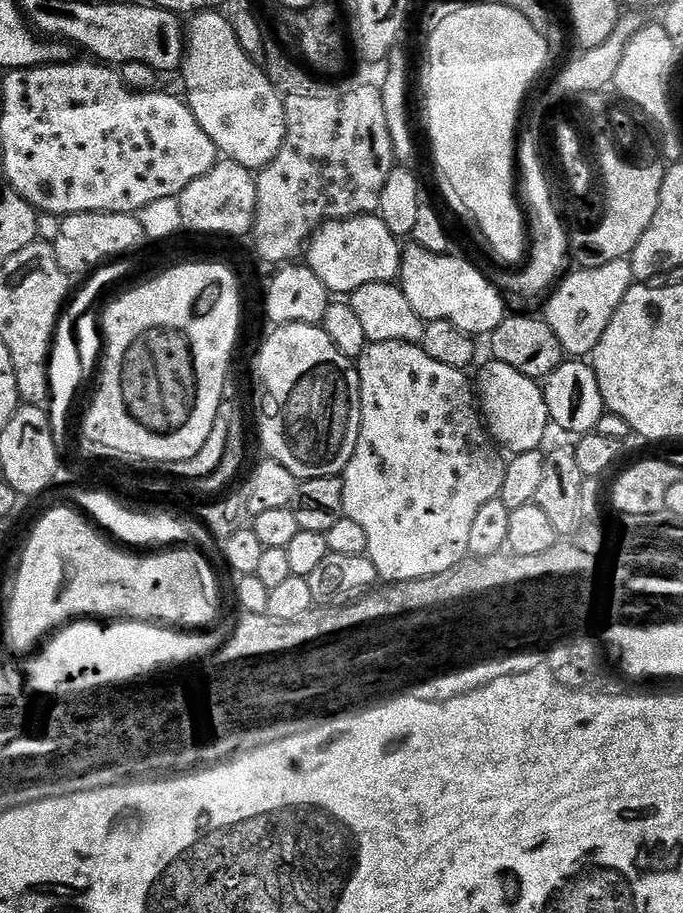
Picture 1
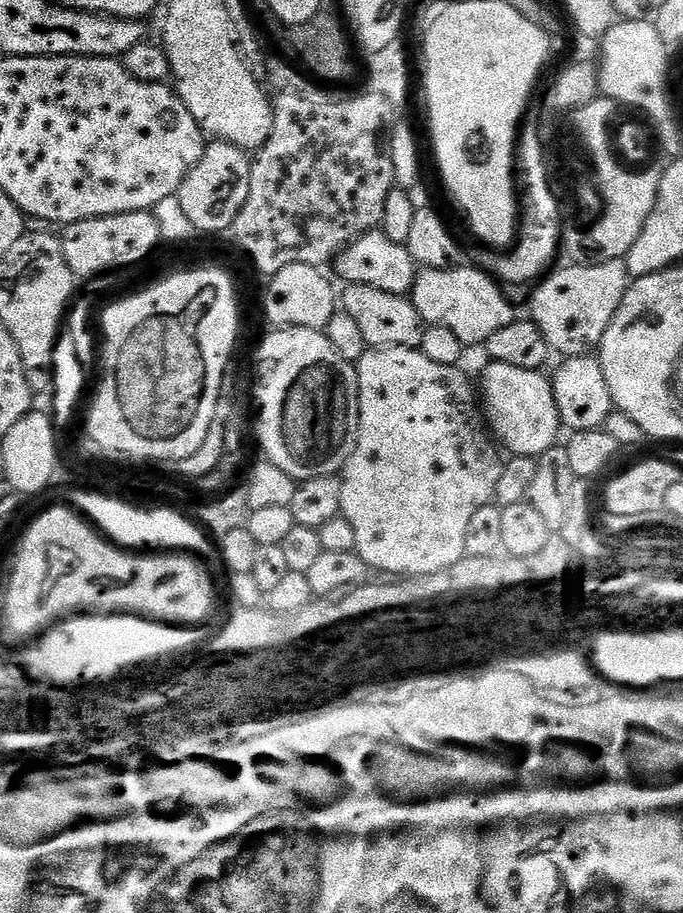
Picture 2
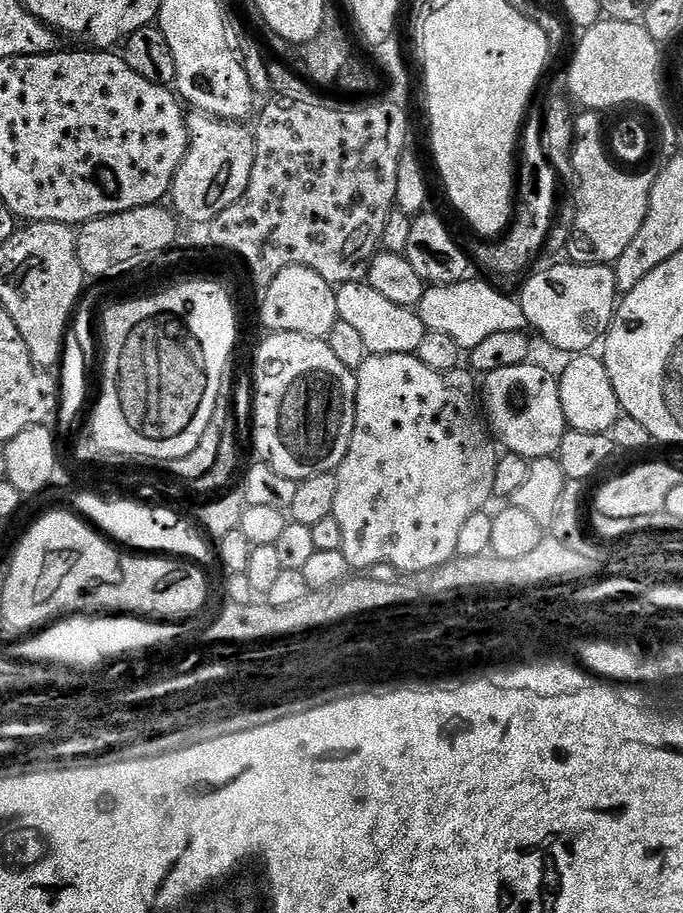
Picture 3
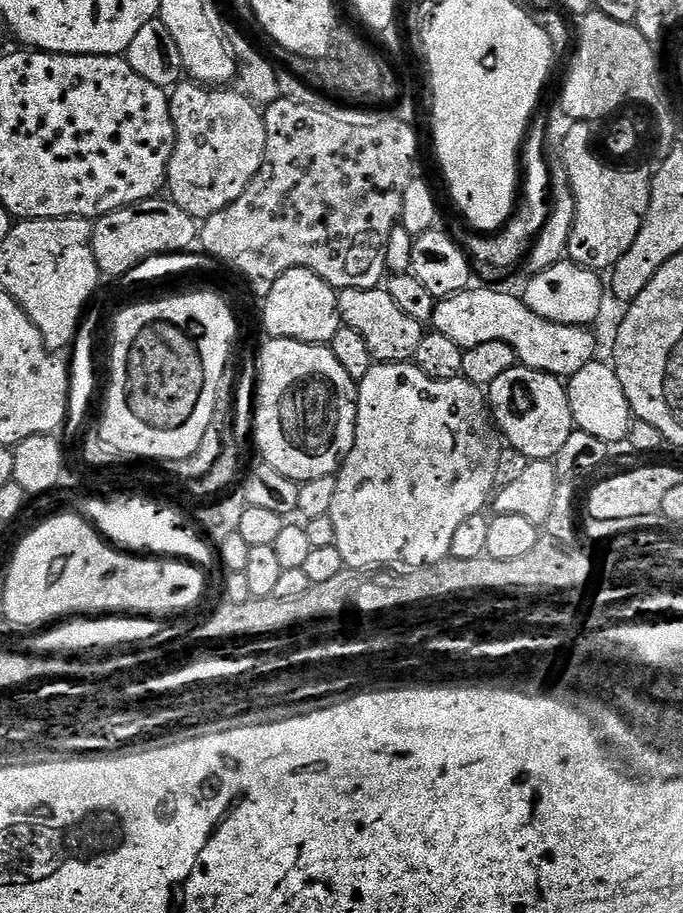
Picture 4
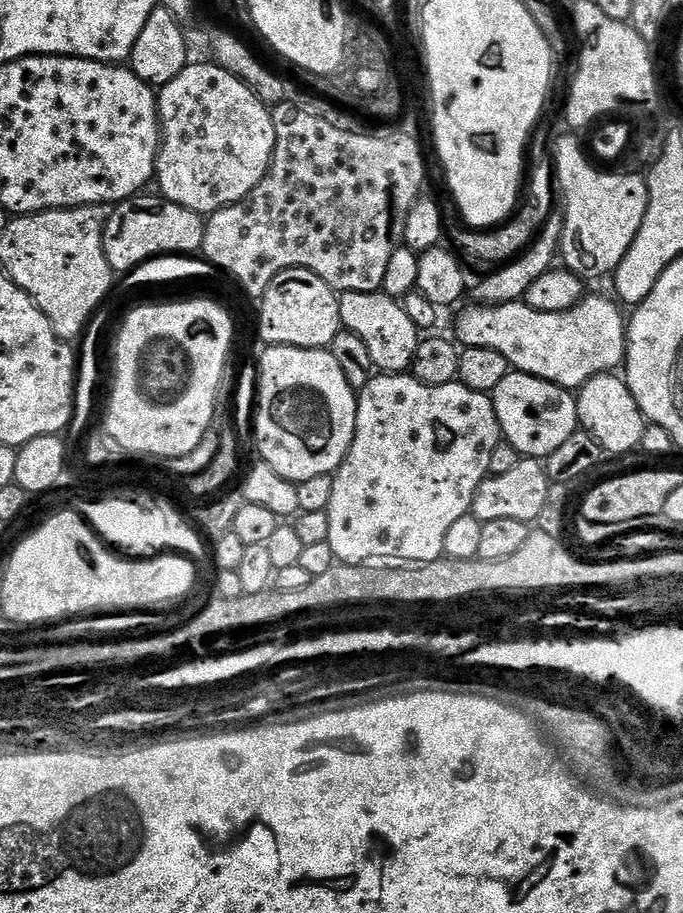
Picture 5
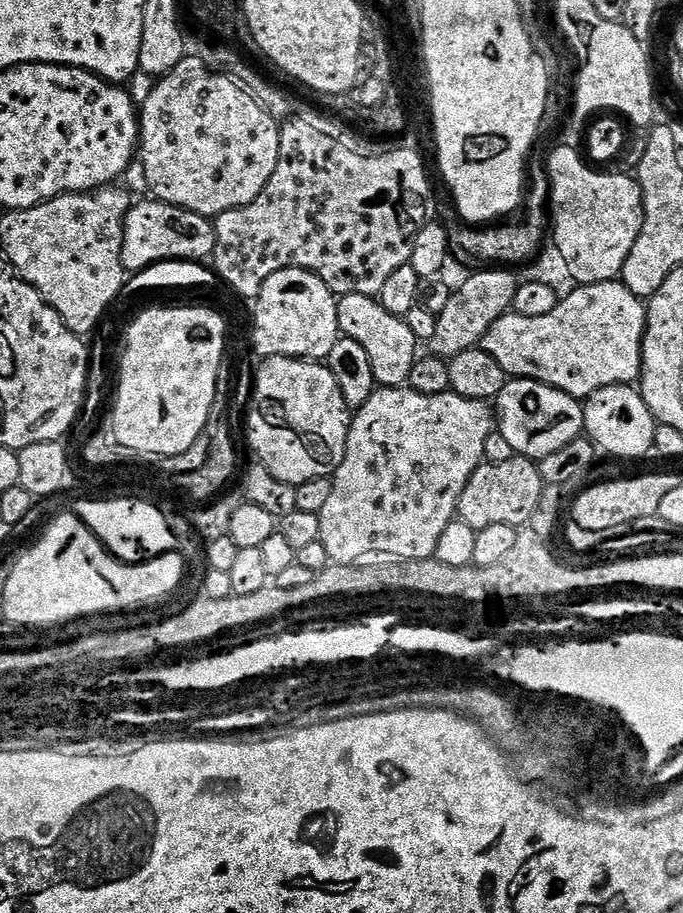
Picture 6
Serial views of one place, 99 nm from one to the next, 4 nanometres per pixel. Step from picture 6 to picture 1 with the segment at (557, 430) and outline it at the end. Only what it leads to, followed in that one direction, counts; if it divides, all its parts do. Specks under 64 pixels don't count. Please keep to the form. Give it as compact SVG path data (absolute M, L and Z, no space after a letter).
M489 359L487 363L488 365L481 370L480 377L475 377L474 388L478 393L478 408L482 413L483 423L493 441L508 454L537 451L541 447L540 443L543 442L548 428L550 429L543 387L537 381L526 378L526 374L518 374L514 366L506 366L506 362Z

